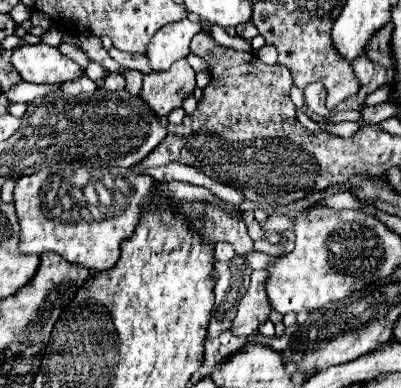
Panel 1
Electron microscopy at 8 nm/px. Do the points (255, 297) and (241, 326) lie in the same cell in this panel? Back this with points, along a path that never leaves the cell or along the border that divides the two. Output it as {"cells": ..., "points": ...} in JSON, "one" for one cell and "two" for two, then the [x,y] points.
{"cells":"one","points":[[244,328]]}

